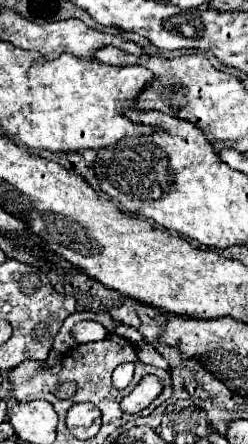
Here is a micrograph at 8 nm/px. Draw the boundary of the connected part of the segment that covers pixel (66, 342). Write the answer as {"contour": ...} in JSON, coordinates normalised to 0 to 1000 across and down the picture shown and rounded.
{"contour":[[[331,698],[331,703],[298,703],[290,712],[274,712],[274,716],[258,721],[250,739],[234,743],[226,761],[218,761],[210,793],[250,793],[250,797],[282,793],[282,788],[306,779],[306,770],[290,766],[290,752],[282,752],[290,734],[298,734],[306,725],[323,725],[323,721],[371,721],[371,716],[379,716],[379,712],[371,712],[371,703],[347,703],[347,698]]]}

